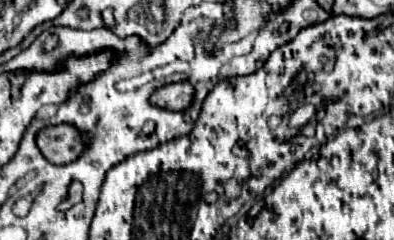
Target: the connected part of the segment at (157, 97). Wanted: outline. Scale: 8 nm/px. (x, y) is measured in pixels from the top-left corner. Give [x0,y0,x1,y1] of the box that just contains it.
[151,80,195,112]

